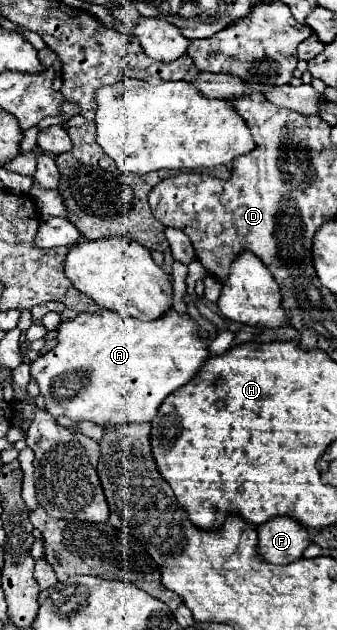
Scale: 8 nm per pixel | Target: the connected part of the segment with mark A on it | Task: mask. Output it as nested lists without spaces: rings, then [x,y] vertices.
[[[102,310],[100,314],[78,314],[74,320],[58,326],[56,340],[58,344],[50,352],[38,356],[38,360],[30,364],[30,376],[38,382],[40,394],[46,400],[46,410],[54,418],[68,416],[74,422],[88,420],[100,428],[150,422],[162,400],[190,382],[208,358],[208,340],[200,336],[198,324],[190,316],[180,316],[174,310],[154,322],[126,318],[110,310]]]

